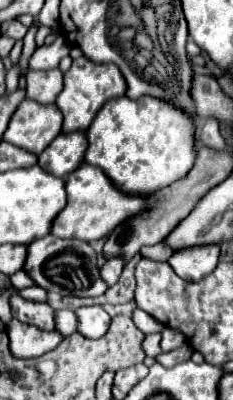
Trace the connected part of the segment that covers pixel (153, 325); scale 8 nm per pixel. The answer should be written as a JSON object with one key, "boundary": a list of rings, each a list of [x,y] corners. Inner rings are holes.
{"boundary":[[[137,308],[137,310],[133,312],[133,322],[137,324],[137,328],[139,328],[143,334],[161,332],[161,330],[163,330],[163,324],[157,324],[157,320],[153,320],[153,316],[149,316],[149,314],[143,312],[141,308]]]}

